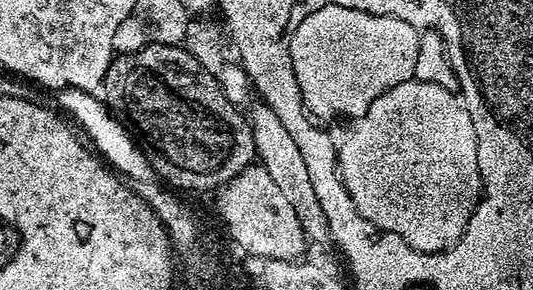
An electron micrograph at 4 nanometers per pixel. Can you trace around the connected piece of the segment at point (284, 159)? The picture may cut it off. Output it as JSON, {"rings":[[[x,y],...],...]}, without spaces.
{"rings":[[[258,102],[254,106],[255,104],[251,107],[252,112],[249,111],[248,119],[259,165],[269,173],[270,180],[274,181],[277,189],[288,201],[290,208],[293,208],[305,237],[311,243],[312,241],[327,243],[330,238],[330,227],[325,218],[319,194],[314,192],[313,182],[309,179],[309,168],[300,152],[300,146],[292,134],[283,127],[282,120],[279,120],[272,108],[263,102]]]}

